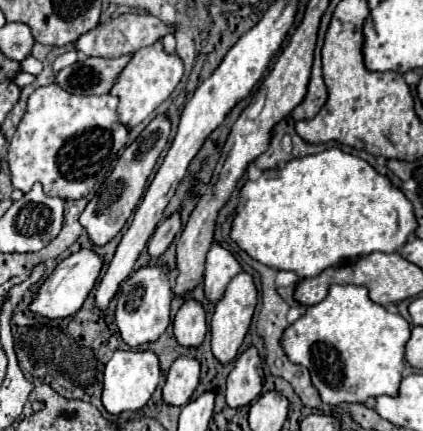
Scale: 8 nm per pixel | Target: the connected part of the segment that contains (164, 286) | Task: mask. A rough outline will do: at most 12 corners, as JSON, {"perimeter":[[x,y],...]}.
{"perimeter":[[163,265],[133,271],[119,287],[115,323],[137,347],[169,325]]}

